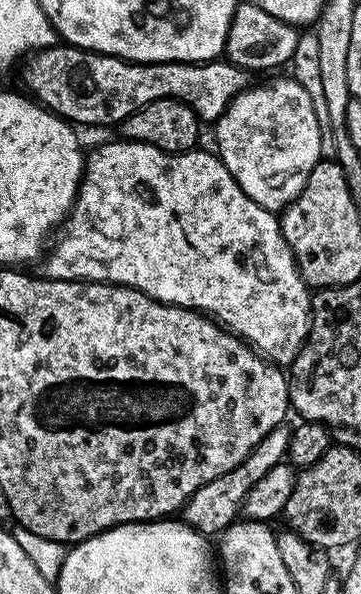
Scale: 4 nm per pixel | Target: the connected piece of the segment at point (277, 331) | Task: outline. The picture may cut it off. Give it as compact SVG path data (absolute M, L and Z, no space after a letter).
M117 141L106 142L103 146L96 147L91 154L89 151L85 155L82 183L78 185L78 196L74 199L74 206L70 213L66 215L64 229L57 235L59 236L58 243L54 247L53 245L49 247L41 263L41 266L43 265L41 273L45 277L65 282L113 282L116 286L131 286L133 290L152 296L157 302L166 302L170 306L183 306L213 318L215 322L225 326L231 334L235 334L254 347L263 358L275 364L293 362L298 349L306 343L306 334L310 331L312 294L284 240L281 221L242 191L240 184L232 176L232 172L228 172L228 168L217 153L210 151L209 154L208 151L202 150L203 148L195 148L187 150L184 154L165 154L152 144Z

